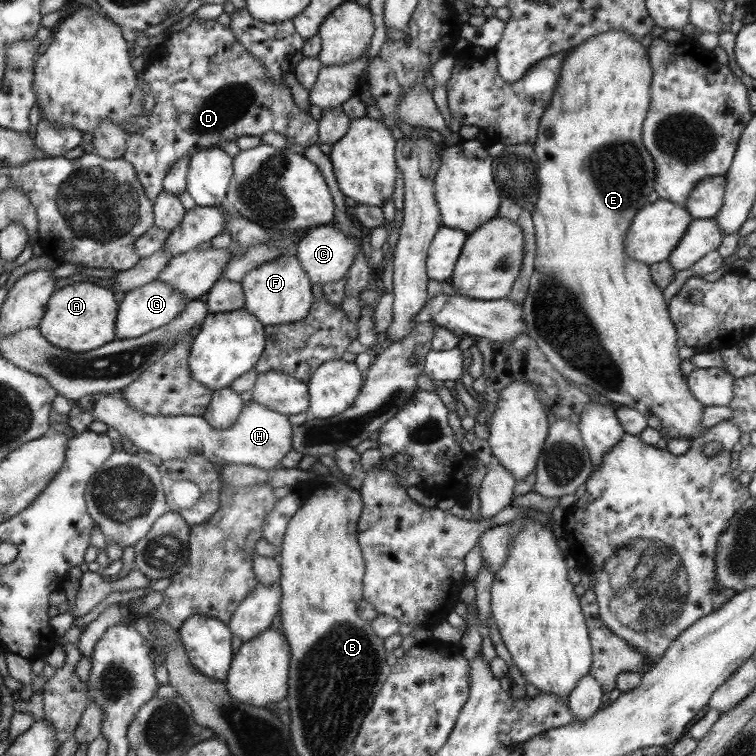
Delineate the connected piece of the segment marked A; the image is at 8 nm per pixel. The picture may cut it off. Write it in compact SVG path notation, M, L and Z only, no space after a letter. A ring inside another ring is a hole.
M89 281L66 285L53 292L46 314L38 327L54 346L61 347L62 350L83 353L100 349L117 339L119 306L114 299L114 292L106 287Z

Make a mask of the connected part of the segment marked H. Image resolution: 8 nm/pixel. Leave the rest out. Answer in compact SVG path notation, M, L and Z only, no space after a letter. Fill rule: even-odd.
M113 394L110 398L107 396L97 396L92 409L94 420L106 424L107 428L112 430L116 436L125 436L131 441L138 450L141 449L146 453L158 456L161 461L182 461L188 459L192 455L202 455L204 459L209 460L217 468L226 465L250 465L261 468L268 472L280 467L281 461L286 454L293 450L293 433L292 424L288 419L288 415L281 412L269 410L268 407L261 406L256 402L250 401L246 403L240 417L230 428L216 430L210 426L208 420L202 416L180 415L180 416L153 416L136 411L134 407L130 407L124 398L114 398Z

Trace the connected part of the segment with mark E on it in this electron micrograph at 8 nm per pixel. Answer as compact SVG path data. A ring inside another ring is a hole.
M610 30L576 46L575 50L565 52L565 64L562 65L557 90L541 118L537 141L532 144L538 163L536 180L538 180L539 190L535 208L531 213L535 226L537 255L529 291L521 305L524 307L525 322L528 324L527 335L536 341L540 350L548 356L548 360L558 368L558 372L562 373L562 376L576 384L585 384L593 388L598 394L610 402L615 402L620 407L630 407L644 414L648 421L648 427L660 433L661 438L665 438L667 442L678 437L686 438L692 442L703 432L702 414L705 406L694 398L694 394L689 388L688 379L680 369L683 359L678 356L678 346L676 346L679 337L676 334L677 327L676 323L670 320L672 315L668 314L669 306L662 298L662 289L653 281L649 265L638 262L636 258L630 258L625 246L629 226L632 225L633 218L639 211L636 208L642 208L644 204L648 203L648 194L652 190L656 190L657 186L656 163L654 158L650 158L646 148L642 146L642 128L652 104L652 80L653 67L649 58L649 50L624 30Z

